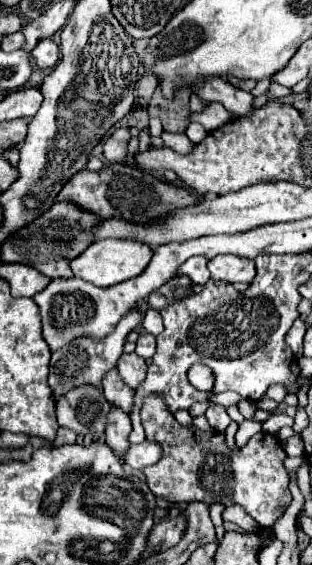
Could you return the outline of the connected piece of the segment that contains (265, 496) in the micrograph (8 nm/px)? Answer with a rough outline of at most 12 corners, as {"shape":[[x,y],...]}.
{"shape":[[144,400],[164,458],[144,474],[174,502],[240,504],[264,528],[290,506],[276,436],[234,454]]}

